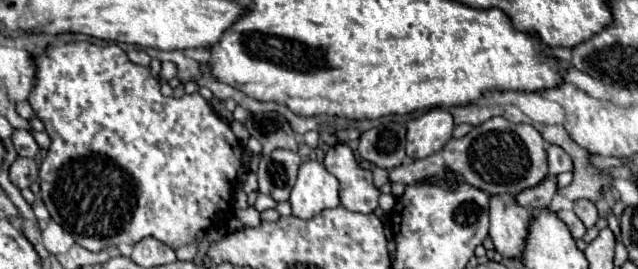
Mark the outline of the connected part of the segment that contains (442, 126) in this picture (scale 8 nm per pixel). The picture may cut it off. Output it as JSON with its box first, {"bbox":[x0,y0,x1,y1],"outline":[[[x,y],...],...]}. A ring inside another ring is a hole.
{"bbox":[406,109,454,159],"outline":[[[430,109],[428,113],[408,121],[406,153],[410,159],[422,159],[436,153],[452,137],[454,121],[446,109]]]}

